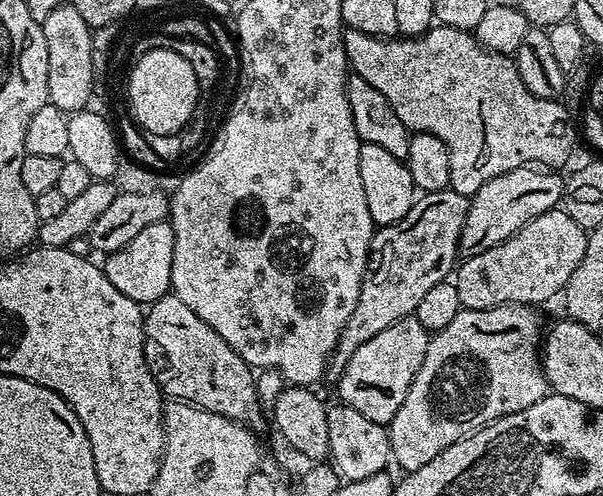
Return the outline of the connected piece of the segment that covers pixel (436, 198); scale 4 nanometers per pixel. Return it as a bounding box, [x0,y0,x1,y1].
[328,189,470,376]

